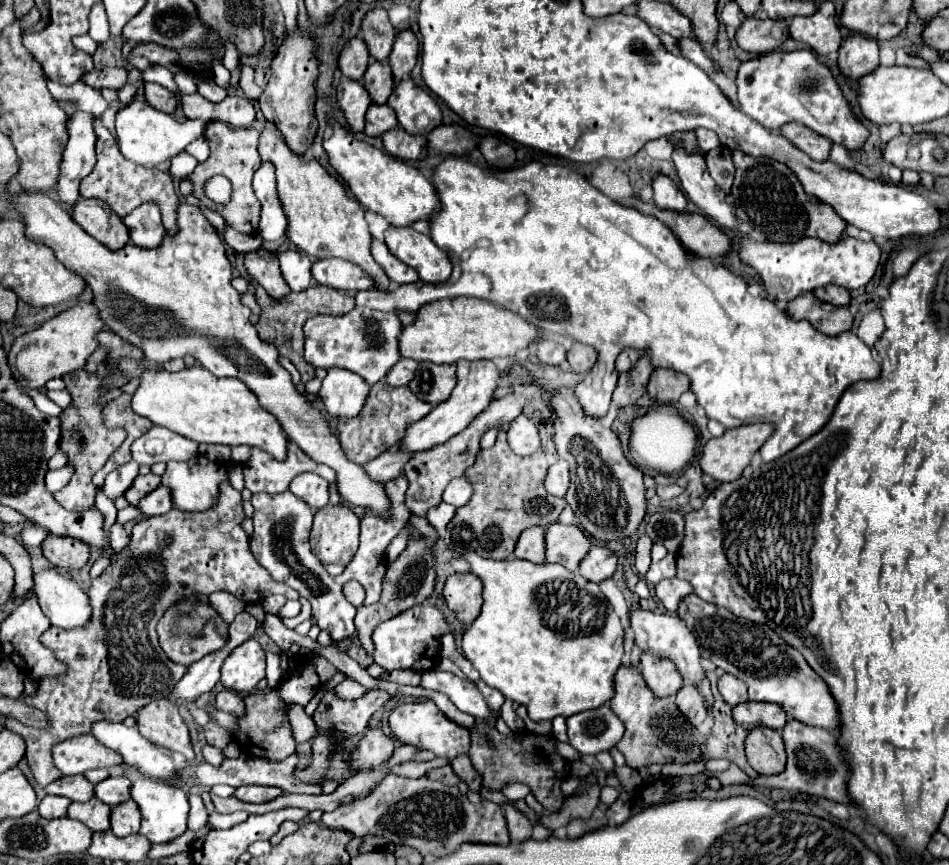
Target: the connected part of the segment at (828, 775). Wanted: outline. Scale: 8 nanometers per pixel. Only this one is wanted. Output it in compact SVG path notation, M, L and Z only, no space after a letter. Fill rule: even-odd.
M788 718L786 726L782 728L782 734L784 734L784 744L786 744L786 754L788 754L786 770L782 774L756 778L756 784L766 786L766 788L780 788L788 792L804 792L808 796L850 804L850 798L846 794L848 768L844 768L840 760L842 756L840 756L840 750L836 748L836 734L818 726L798 722L794 718Z

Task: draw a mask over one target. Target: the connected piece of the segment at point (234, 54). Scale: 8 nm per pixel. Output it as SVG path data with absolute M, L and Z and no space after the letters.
M228 40L224 44L224 66L232 72L232 70L238 70L238 50L234 46L232 40Z

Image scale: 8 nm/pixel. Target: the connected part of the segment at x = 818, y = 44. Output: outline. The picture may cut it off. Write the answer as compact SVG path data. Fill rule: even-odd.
M822 2L814 16L796 16L790 22L790 38L808 44L816 54L828 56L840 48L840 30L836 22L836 8L832 2Z

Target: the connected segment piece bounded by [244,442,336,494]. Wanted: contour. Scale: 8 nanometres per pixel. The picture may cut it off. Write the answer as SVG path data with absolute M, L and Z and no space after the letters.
M290 442L290 446L288 446L288 462L276 462L272 456L268 456L268 452L252 448L252 458L250 458L250 462L244 464L246 488L252 494L286 492L290 482L298 474L304 474L304 472L314 472L329 483L336 482L336 473L332 468L326 464L314 462L294 442Z

